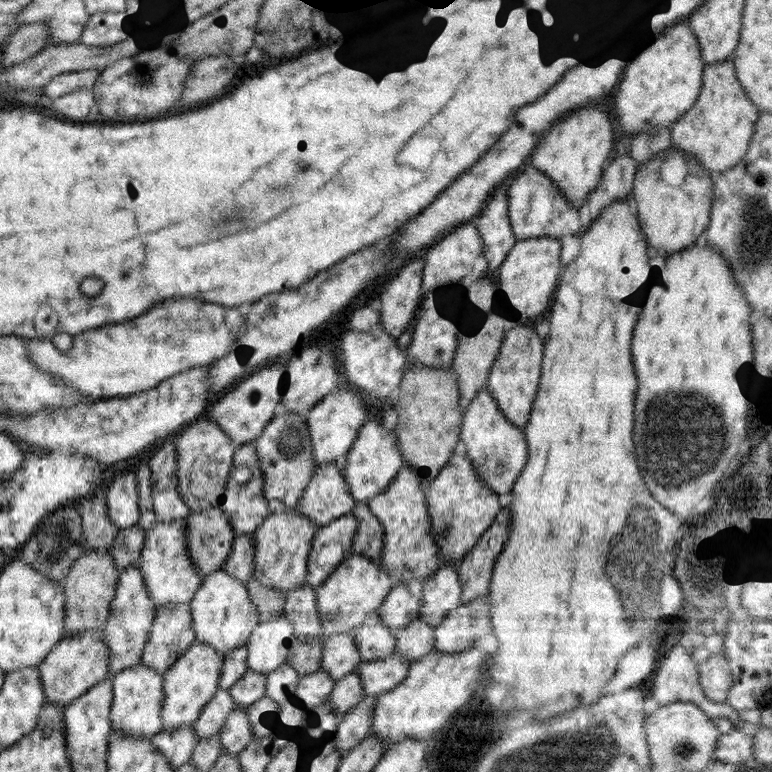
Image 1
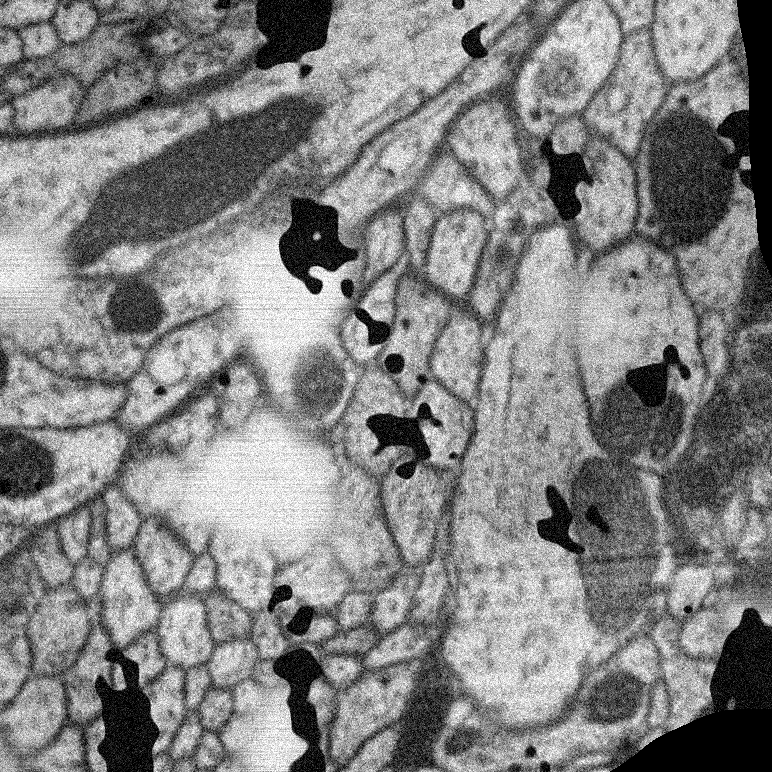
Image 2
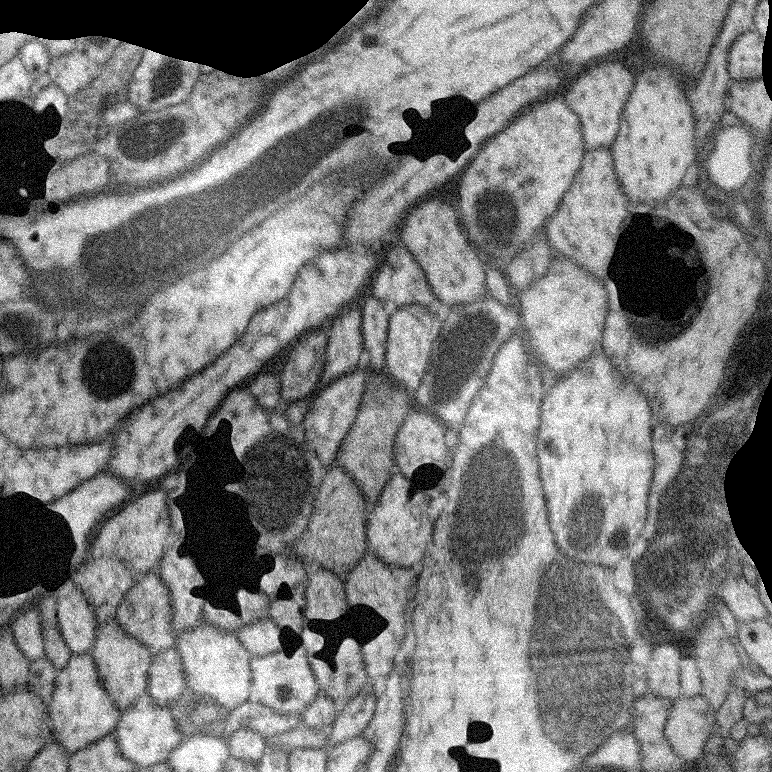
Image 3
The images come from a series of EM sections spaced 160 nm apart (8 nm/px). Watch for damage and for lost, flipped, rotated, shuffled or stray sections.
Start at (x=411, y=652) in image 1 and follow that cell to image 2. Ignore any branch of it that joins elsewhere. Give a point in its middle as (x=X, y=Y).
(x=358, y=642)

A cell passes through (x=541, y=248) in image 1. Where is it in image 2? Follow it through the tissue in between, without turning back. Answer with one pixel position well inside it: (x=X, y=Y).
(x=457, y=240)

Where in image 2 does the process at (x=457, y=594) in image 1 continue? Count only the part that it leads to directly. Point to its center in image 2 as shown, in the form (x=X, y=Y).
(x=391, y=609)

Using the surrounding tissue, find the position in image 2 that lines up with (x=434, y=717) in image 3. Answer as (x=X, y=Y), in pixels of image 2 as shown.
(x=470, y=626)

